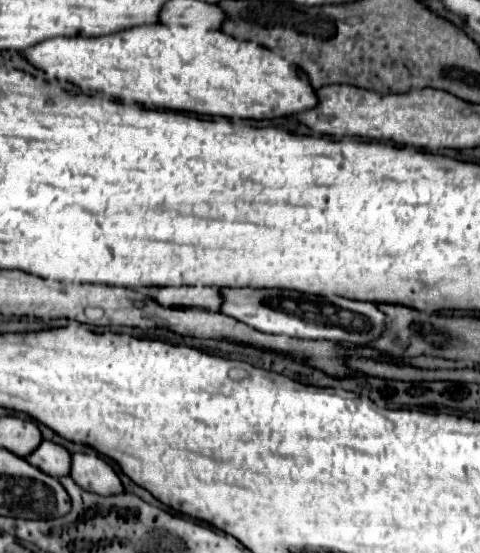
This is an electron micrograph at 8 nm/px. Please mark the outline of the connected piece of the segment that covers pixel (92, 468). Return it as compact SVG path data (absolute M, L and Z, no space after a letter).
M72 453L70 477L86 491L98 495L114 495L124 491L116 471L102 459L90 453Z

